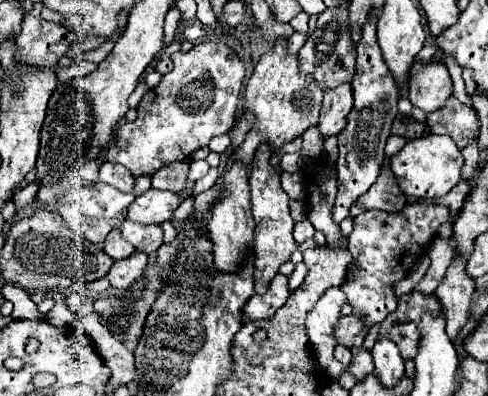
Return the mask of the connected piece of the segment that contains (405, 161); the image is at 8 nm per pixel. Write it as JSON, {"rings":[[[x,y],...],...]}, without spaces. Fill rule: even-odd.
{"rings":[[[423,136],[409,140],[401,152],[391,156],[391,170],[397,178],[397,186],[405,196],[413,198],[441,198],[461,180],[463,154],[449,136]]]}

